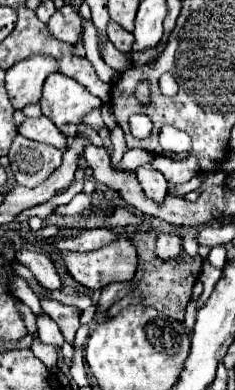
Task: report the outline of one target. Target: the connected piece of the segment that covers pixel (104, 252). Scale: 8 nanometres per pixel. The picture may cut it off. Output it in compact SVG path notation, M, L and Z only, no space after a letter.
M117 235L115 241L111 241L109 245L103 245L95 251L89 253L71 253L71 251L59 251L67 273L83 287L87 287L89 291L99 291L109 283L123 283L123 281L131 281L135 275L135 267L137 267L137 251L133 247L133 243L125 237L125 235Z

